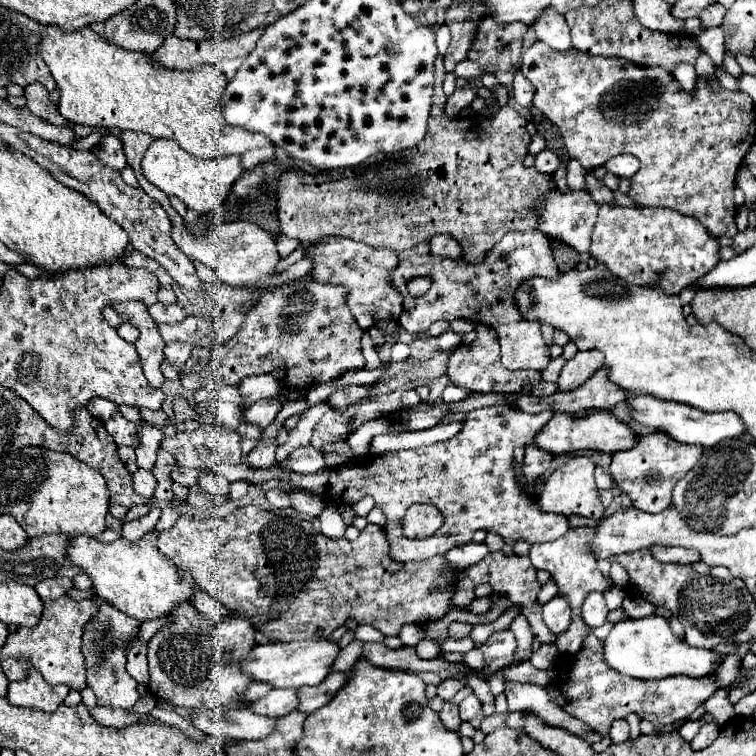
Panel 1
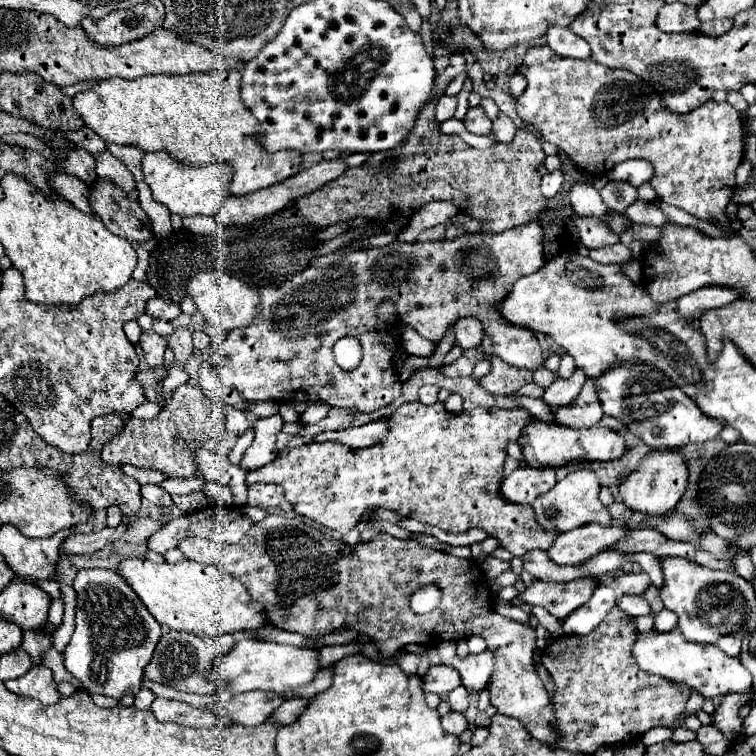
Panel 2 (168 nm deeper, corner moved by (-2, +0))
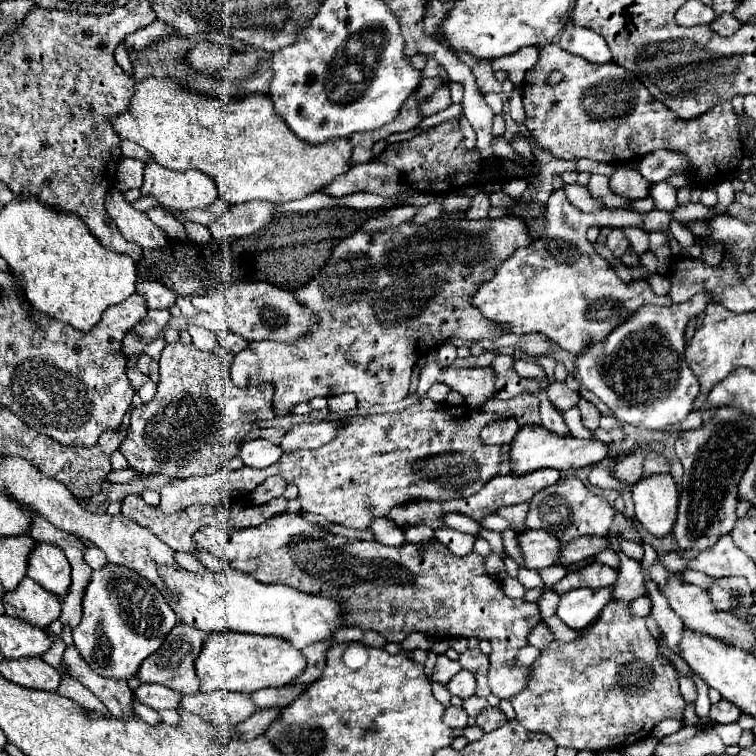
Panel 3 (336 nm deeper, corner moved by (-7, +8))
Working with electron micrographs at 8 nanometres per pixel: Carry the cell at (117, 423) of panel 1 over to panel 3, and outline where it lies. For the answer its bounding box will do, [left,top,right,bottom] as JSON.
[119,342,273,478]

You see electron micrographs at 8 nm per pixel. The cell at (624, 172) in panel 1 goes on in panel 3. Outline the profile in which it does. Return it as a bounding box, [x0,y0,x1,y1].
[639,150,685,184]

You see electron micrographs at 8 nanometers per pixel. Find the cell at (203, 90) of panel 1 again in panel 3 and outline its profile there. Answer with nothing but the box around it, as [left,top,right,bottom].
[111,78,353,204]

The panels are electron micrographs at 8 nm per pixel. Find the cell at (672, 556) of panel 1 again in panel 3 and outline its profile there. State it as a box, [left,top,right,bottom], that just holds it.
[557,536,609,564]

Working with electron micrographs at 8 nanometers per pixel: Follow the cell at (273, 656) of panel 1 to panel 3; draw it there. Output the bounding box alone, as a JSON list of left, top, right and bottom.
[195,632,305,694]

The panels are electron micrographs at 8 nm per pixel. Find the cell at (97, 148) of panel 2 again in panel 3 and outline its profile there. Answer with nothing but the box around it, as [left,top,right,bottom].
[121,140,153,164]

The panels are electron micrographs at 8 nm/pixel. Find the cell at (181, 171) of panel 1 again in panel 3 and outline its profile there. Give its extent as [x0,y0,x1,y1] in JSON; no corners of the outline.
[141,164,217,208]

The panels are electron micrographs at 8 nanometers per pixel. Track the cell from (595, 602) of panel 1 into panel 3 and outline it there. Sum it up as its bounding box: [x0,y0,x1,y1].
[557,588,613,628]

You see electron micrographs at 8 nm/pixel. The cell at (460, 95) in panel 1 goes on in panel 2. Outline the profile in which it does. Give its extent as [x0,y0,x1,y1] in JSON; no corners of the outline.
[436,98,456,122]

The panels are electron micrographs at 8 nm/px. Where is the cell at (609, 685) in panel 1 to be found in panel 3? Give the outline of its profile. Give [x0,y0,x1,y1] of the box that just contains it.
[509,602,685,752]

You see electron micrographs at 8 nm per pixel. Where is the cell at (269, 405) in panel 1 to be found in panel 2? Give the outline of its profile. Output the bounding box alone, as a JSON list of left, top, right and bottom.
[240,414,282,472]

